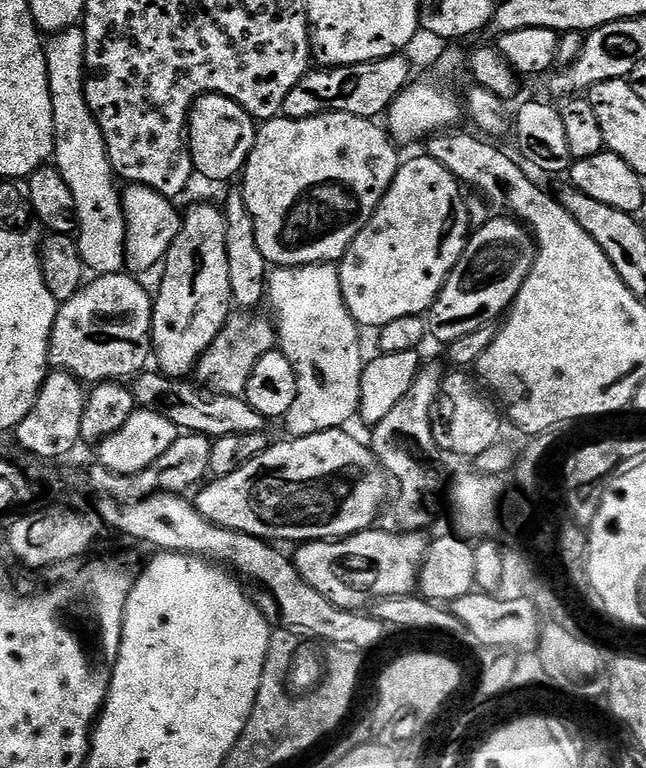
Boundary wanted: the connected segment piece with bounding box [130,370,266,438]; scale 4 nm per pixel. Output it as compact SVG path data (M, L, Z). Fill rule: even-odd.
M145 370L131 381L130 387L139 407L154 410L154 414L162 414L162 418L170 418L170 422L174 422L174 426L184 434L215 438L226 434L265 431L264 416L255 412L247 400L238 396L219 396L217 392L188 382L187 379L166 376L156 370Z

